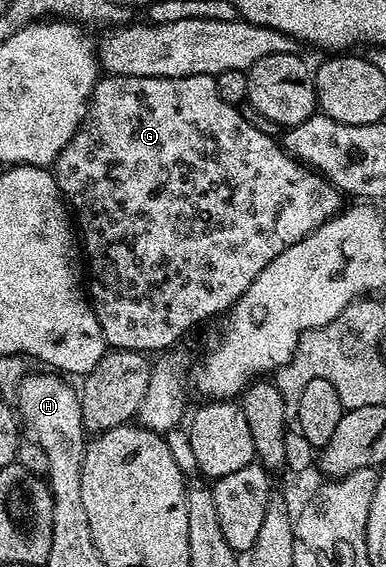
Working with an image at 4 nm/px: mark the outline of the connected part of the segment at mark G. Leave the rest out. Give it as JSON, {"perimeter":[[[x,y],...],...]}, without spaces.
{"perimeter":[[[106,75],[99,78],[98,84],[94,87],[93,93],[90,95],[90,106],[86,108],[86,116],[82,118],[82,123],[78,127],[78,131],[70,141],[63,147],[63,151],[59,153],[57,159],[52,164],[54,180],[58,182],[58,187],[68,204],[69,210],[72,212],[73,218],[76,220],[76,231],[80,236],[81,246],[84,248],[84,263],[88,268],[88,298],[94,308],[96,317],[100,321],[100,329],[104,333],[107,344],[111,348],[119,351],[140,351],[143,353],[165,352],[167,349],[173,348],[197,323],[202,323],[205,319],[210,319],[213,315],[229,312],[233,308],[235,301],[241,297],[248,289],[248,285],[252,285],[252,281],[260,274],[264,268],[269,265],[276,257],[280,257],[280,253],[284,253],[284,249],[288,249],[296,241],[300,241],[304,237],[308,237],[308,233],[312,233],[320,225],[324,225],[324,221],[328,221],[344,207],[344,196],[338,188],[316,171],[310,170],[304,163],[292,158],[285,147],[281,146],[279,140],[275,136],[261,132],[260,129],[253,126],[248,119],[245,118],[235,104],[224,101],[224,97],[220,97],[220,89],[218,88],[217,78],[213,75],[193,75],[192,77],[132,77],[131,75]]]}

